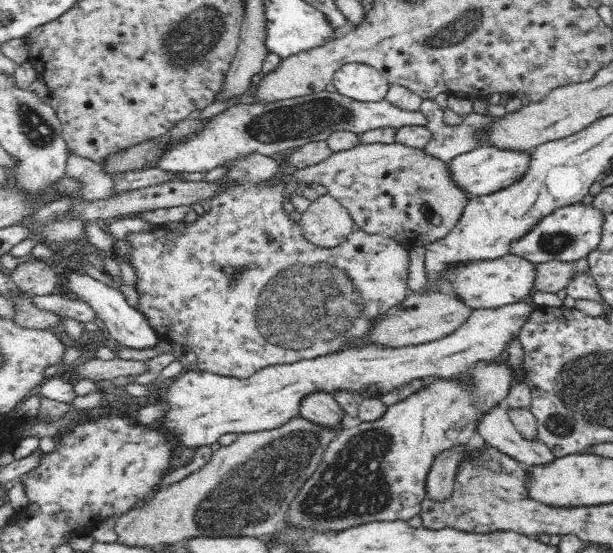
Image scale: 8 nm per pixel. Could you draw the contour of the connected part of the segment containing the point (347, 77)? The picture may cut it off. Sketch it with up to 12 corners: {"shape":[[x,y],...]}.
{"shape":[[342,65],[332,83],[361,102],[385,100],[390,85],[379,70]]}

